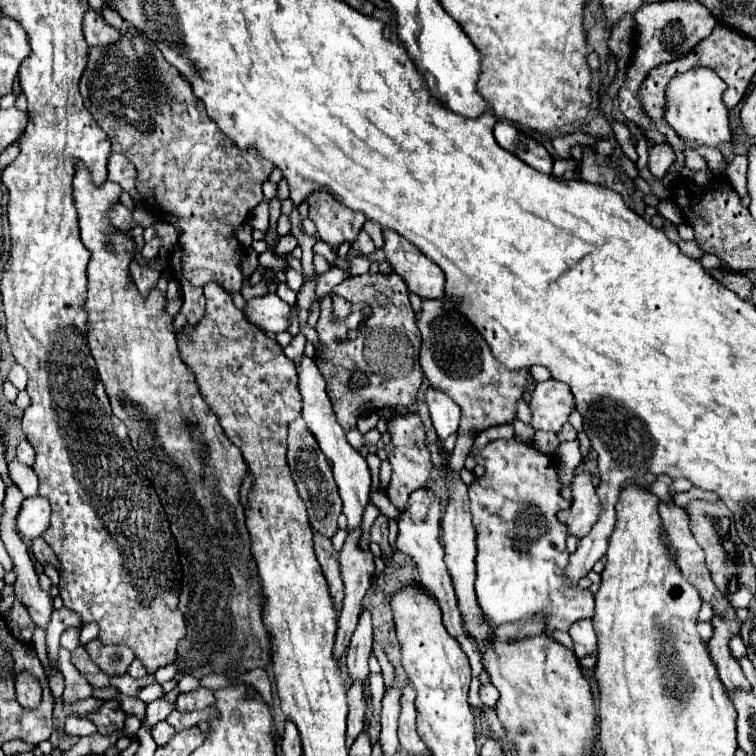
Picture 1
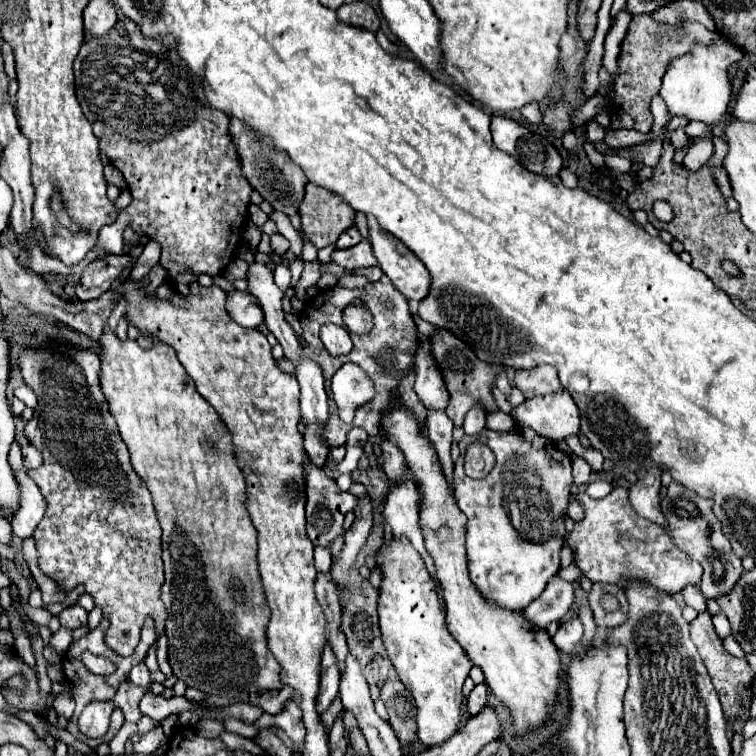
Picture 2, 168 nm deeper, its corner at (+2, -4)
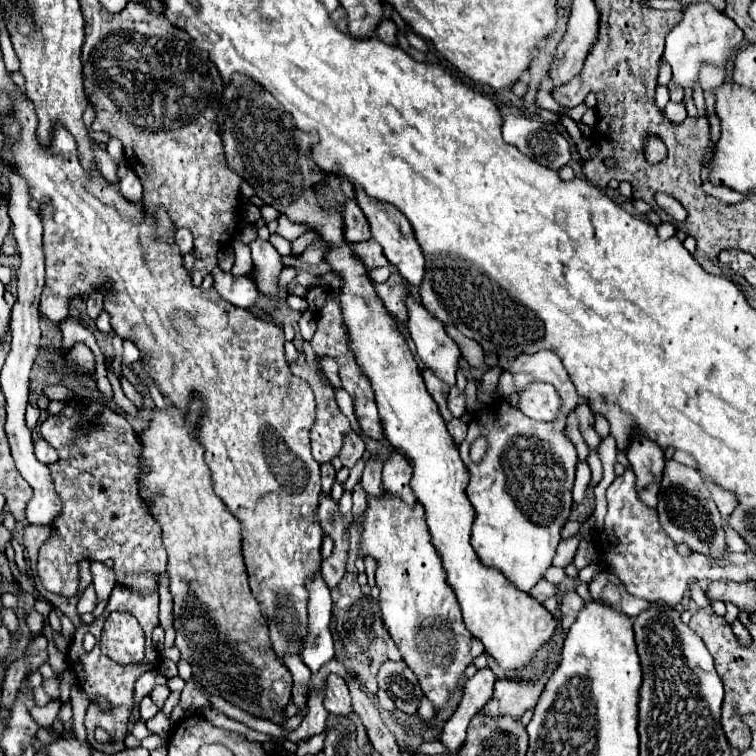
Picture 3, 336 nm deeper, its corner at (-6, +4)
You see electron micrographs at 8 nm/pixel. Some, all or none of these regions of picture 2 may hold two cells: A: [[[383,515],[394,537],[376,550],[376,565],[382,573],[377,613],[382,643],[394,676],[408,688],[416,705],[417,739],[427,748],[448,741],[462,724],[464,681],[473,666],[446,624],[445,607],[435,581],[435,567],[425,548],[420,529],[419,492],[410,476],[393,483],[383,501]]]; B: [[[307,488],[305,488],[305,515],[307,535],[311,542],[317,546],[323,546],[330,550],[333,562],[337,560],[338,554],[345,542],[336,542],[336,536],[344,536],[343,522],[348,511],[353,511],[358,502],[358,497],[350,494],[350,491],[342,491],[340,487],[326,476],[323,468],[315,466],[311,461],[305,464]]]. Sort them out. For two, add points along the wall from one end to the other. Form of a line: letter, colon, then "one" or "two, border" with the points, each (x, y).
A: two, border (394, 537), (404, 537), (415, 549), (426, 569), (434, 577)
B: one

